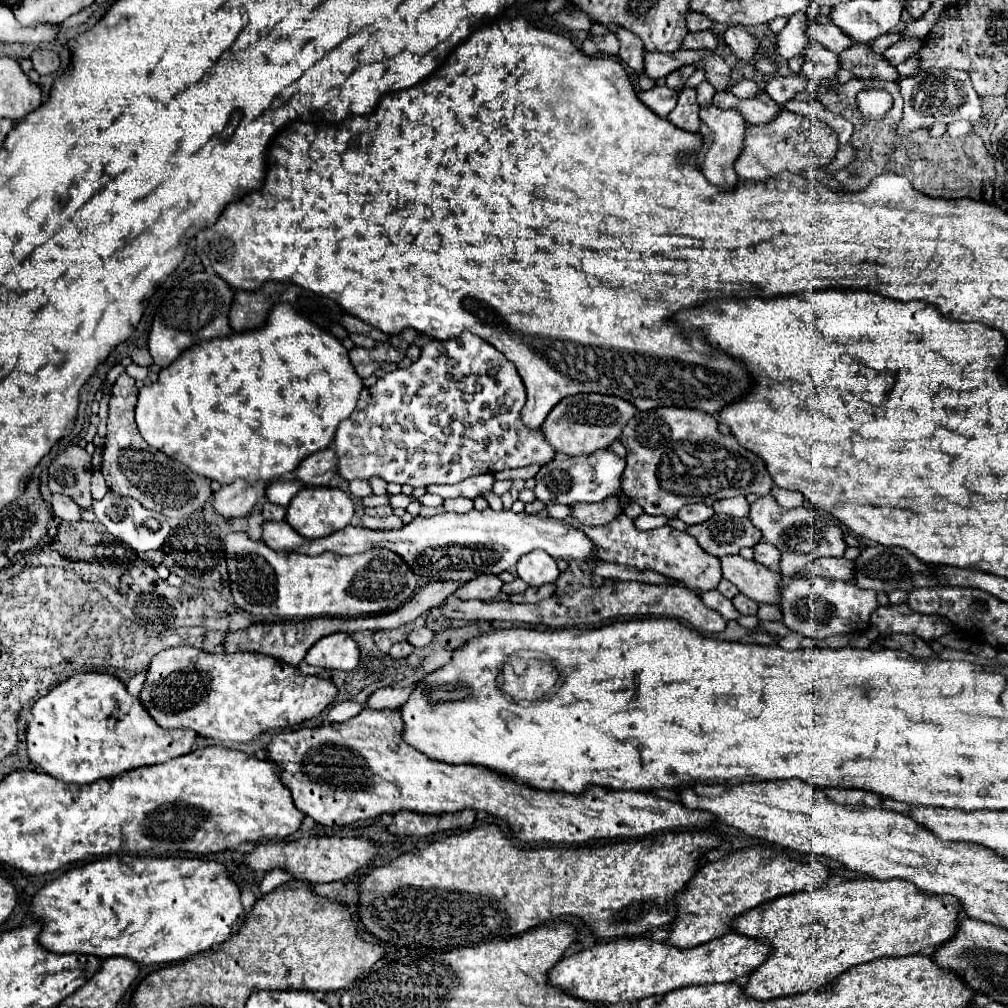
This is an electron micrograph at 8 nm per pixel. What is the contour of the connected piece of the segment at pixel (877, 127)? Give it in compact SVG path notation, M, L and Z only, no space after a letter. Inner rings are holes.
M851 79L849 83L839 85L839 91L833 91L833 93L817 91L817 93L813 93L813 97L823 107L827 107L833 113L839 113L841 117L849 119L855 125L855 133L851 137L851 145L855 149L855 159L847 169L839 171L841 173L839 181L847 185L847 191L865 189L867 183L871 183L871 179L875 179L877 175L881 175L885 171L893 171L893 173L905 175L911 181L911 185L915 187L915 191L919 191L923 195L943 197L943 199L967 197L967 199L981 201L985 197L983 183L987 181L993 185L993 181L995 181L995 159L985 149L985 143L977 133L961 137L961 139L951 139L949 135L941 135L935 139L935 137L929 137L927 129L921 129L909 137L897 137L897 123L903 113L903 97L899 93L897 83L875 81L875 79L873 81ZM863 89L889 91L895 99L895 107L891 107L891 111L881 119L875 119L875 121L863 119L863 115L857 109L857 101L855 101L855 95ZM851 171L857 171L859 177L847 179L847 175Z

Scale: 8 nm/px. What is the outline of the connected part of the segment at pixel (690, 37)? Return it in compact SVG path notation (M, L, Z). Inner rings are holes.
M699 31L699 33L687 33L683 41L683 49L709 49L715 51L717 37L713 31Z

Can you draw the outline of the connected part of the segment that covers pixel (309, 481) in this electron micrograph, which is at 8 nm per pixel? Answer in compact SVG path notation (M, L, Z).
M329 447L323 451L317 451L315 455L309 455L293 471L293 477L299 479L305 487L327 485L333 475L337 475L337 457L335 457L335 451Z

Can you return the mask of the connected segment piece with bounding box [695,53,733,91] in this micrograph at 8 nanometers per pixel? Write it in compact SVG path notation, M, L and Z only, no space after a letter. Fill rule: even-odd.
M717 53L707 55L707 59L703 59L703 63L695 63L695 67L705 71L705 79L707 79L717 91L727 89L729 85L733 85L731 69L729 69L729 65L725 63L725 59L721 59Z

